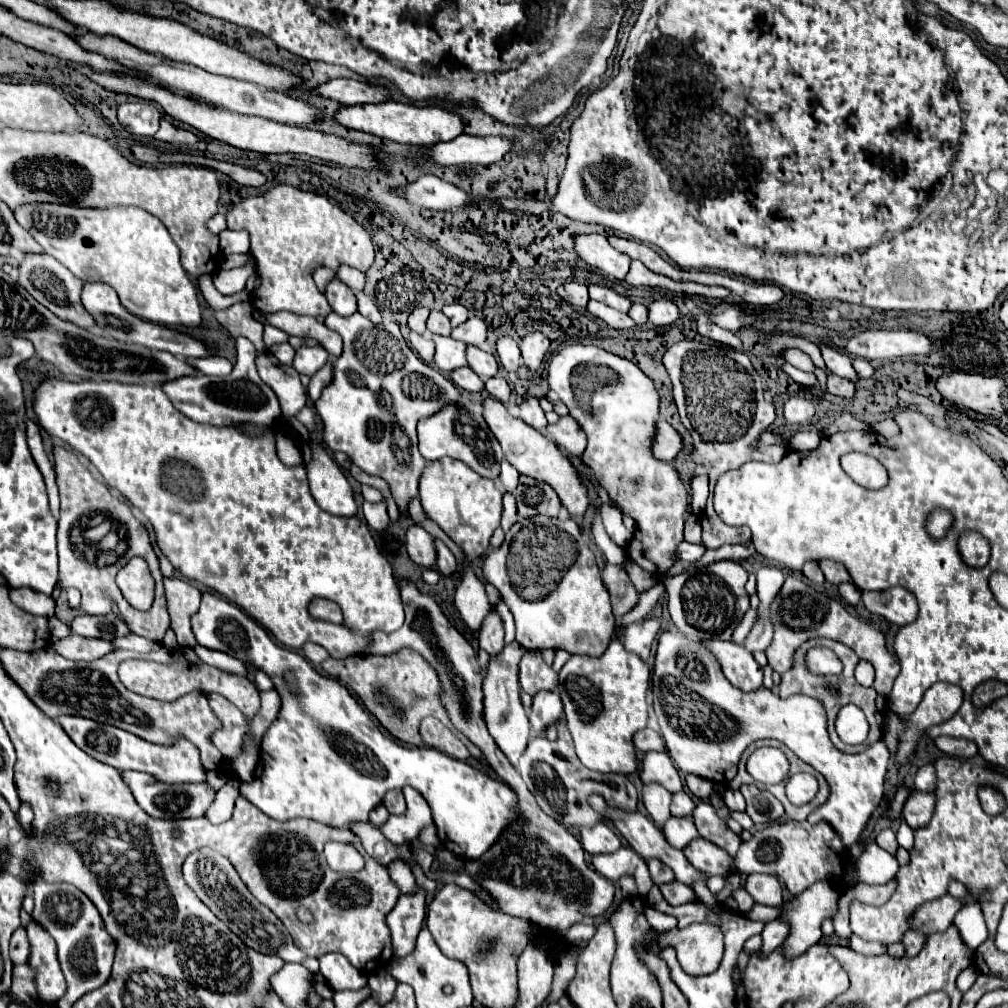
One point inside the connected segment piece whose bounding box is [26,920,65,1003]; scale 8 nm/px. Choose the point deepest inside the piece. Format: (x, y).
(50, 983)

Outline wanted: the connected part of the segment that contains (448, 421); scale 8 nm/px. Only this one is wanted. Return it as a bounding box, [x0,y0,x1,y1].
[417,397,503,479]

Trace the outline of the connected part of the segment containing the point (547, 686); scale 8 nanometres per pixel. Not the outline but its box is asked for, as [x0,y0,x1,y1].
[519,651,557,695]

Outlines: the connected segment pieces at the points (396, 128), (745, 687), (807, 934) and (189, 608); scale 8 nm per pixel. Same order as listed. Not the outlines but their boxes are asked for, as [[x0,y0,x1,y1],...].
[[337,103,463,145],[705,641,763,693],[783,879,839,957],[165,579,201,647]]

